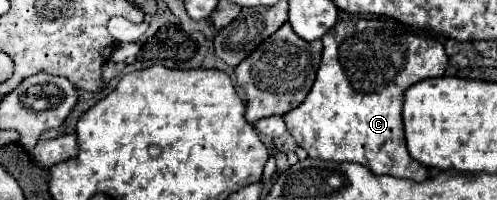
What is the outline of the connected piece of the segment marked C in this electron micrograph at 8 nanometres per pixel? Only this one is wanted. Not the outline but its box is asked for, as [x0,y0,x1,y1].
[284,19,448,181]

